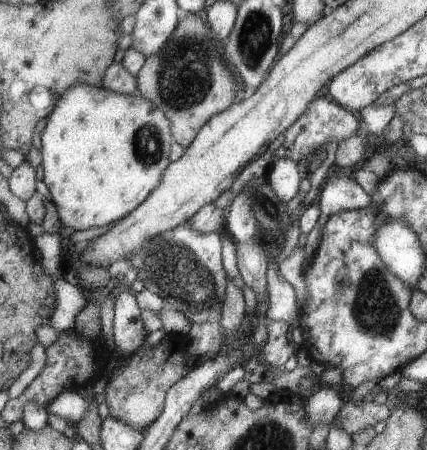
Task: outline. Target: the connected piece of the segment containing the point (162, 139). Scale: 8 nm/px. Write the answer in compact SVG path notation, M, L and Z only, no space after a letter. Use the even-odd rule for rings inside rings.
M77 84L68 87L67 91L60 95L60 99L61 101L57 101L55 106L52 107L49 115L46 115L46 123L42 131L39 132L40 152L42 155L39 165L39 175L49 190L52 202L55 204L58 213L59 221L66 230L66 233L70 232L72 228L76 231L89 227L101 227L135 210L152 193L157 183L160 182L164 171L167 169L167 163L169 163L167 157L169 157L169 145L171 145L172 136L170 123L164 111L161 111L161 108L155 107L153 102L145 99L137 92L133 94L120 94L106 90L103 86L97 87L87 84Z

